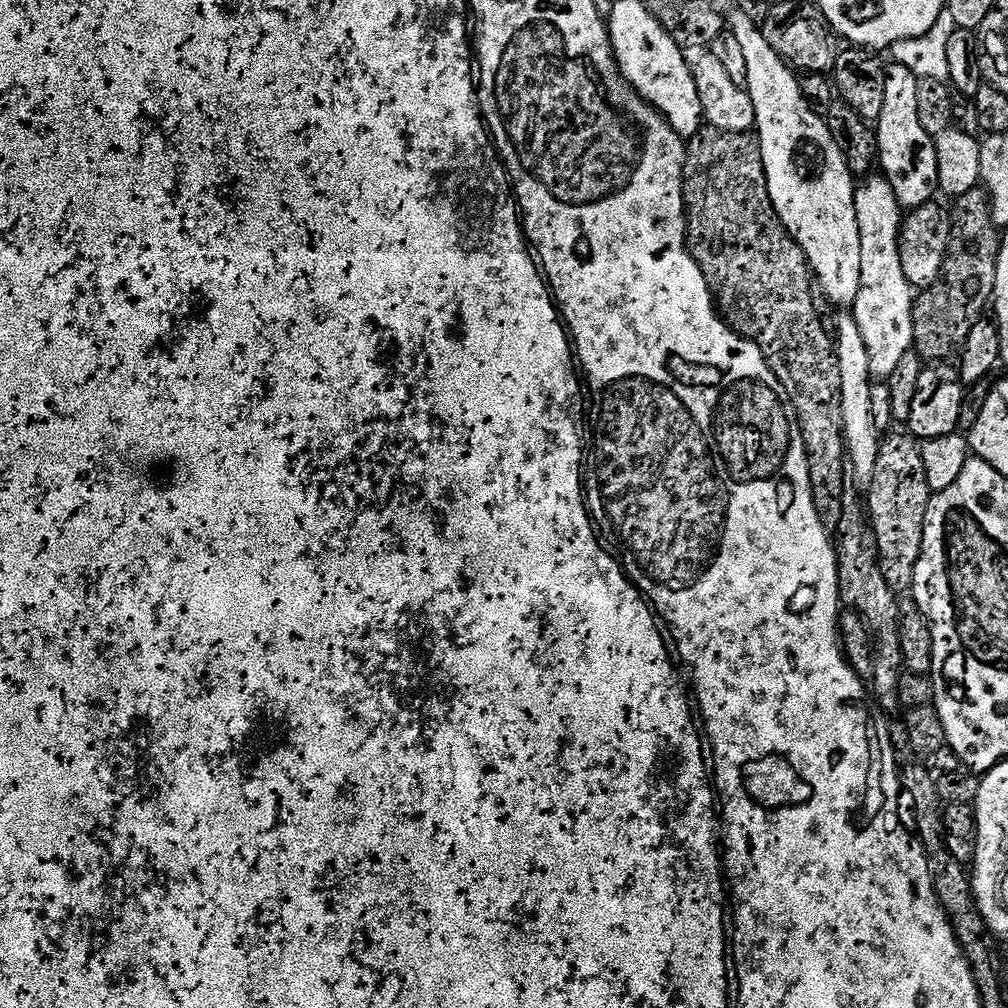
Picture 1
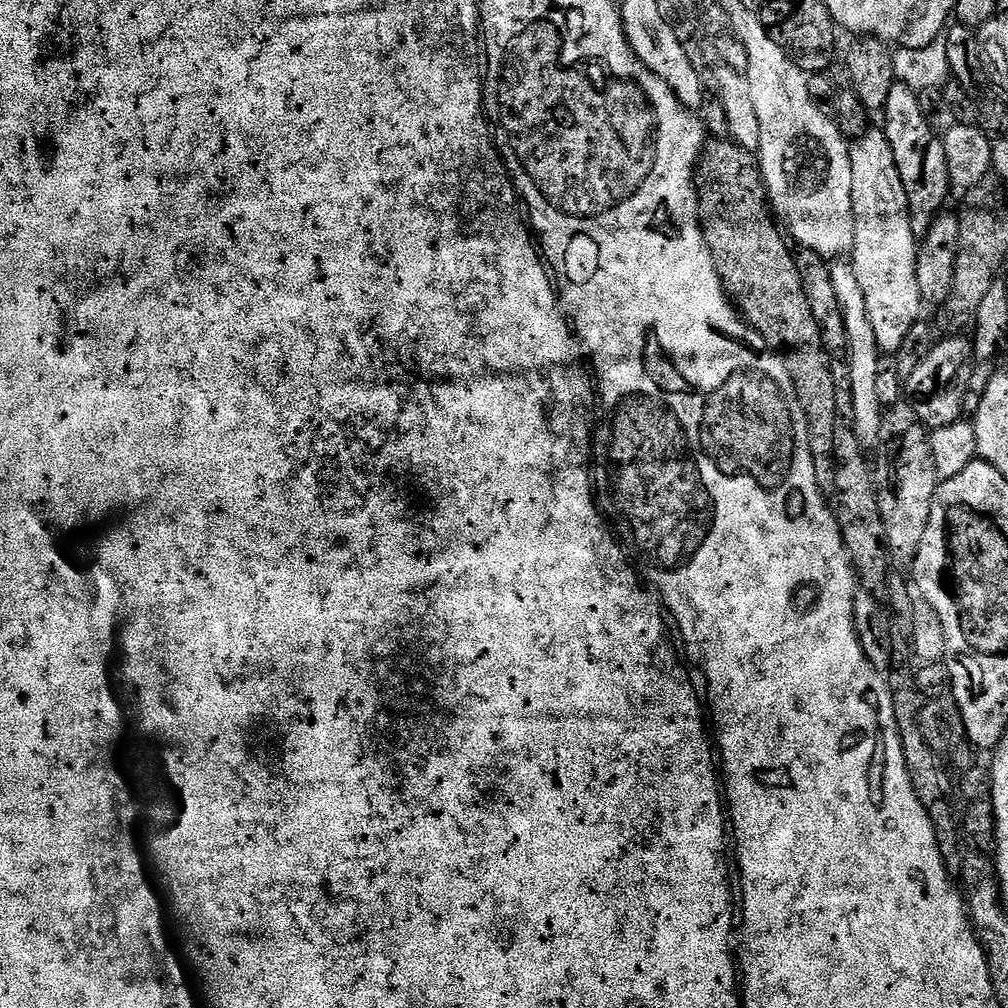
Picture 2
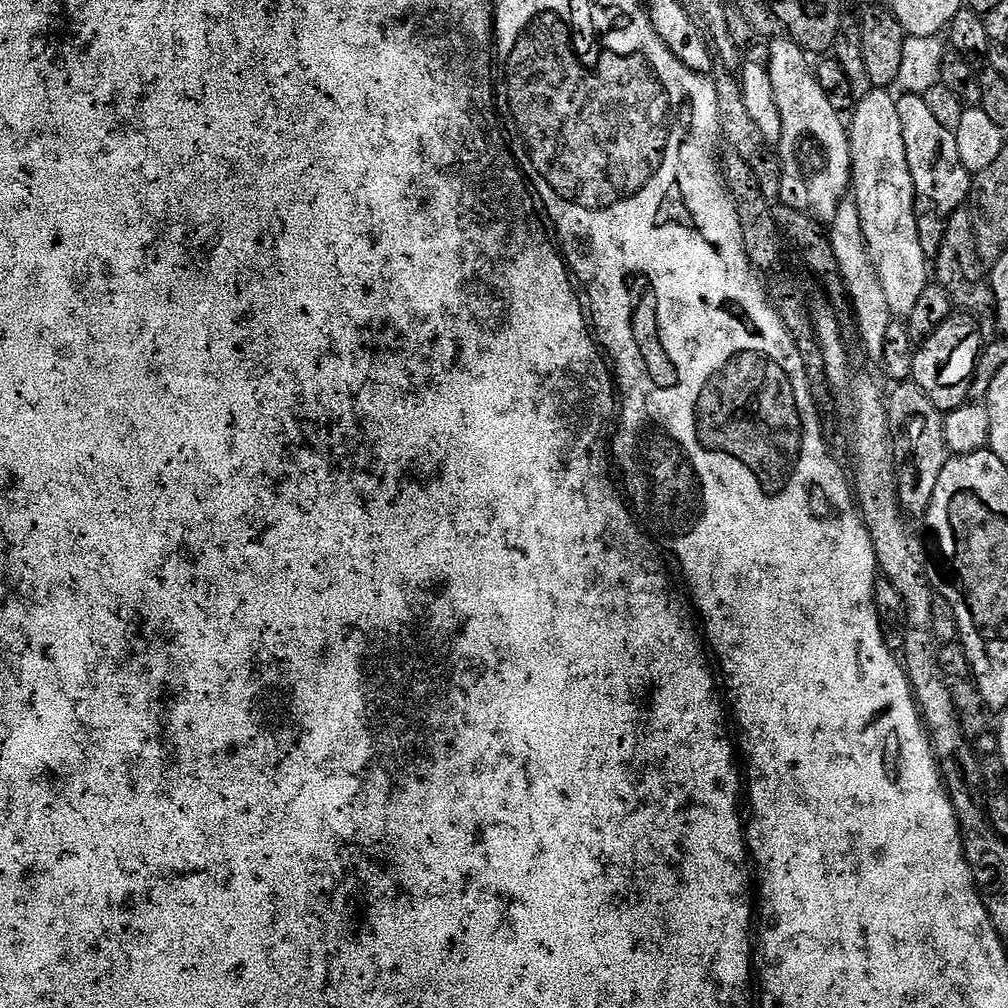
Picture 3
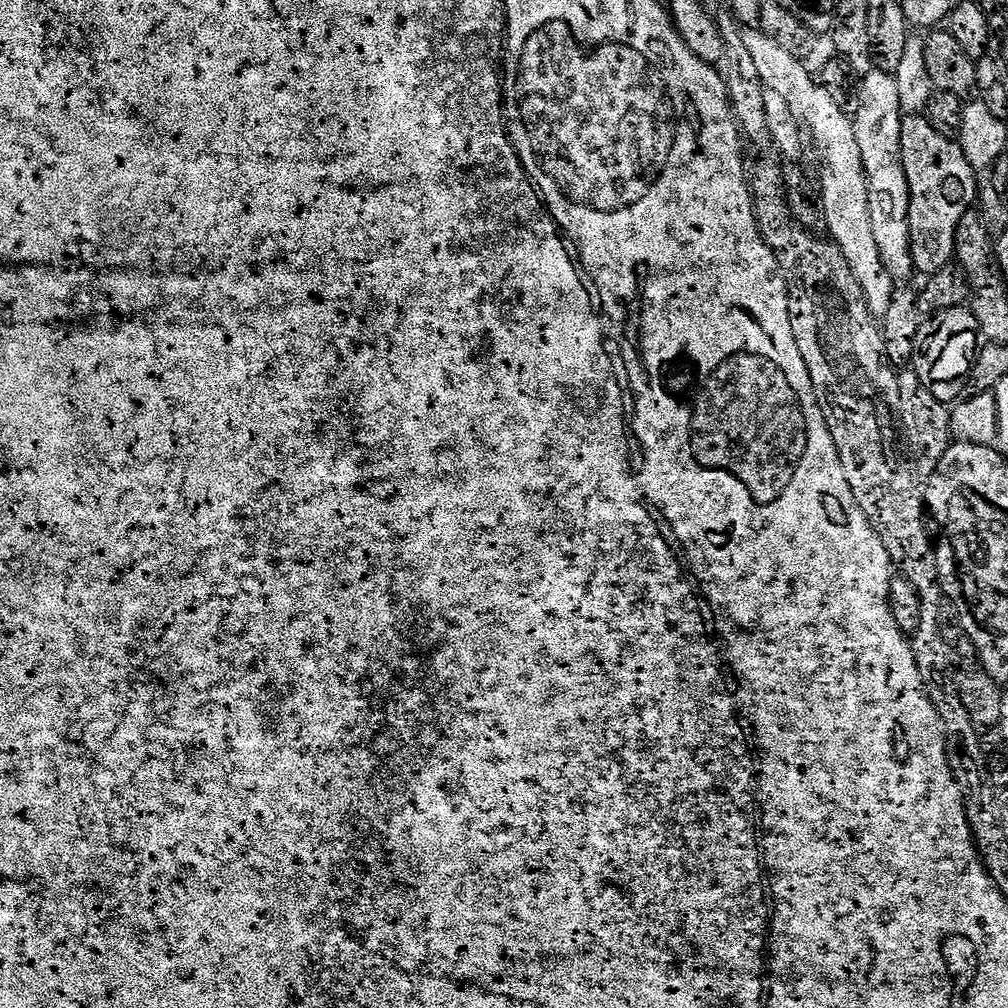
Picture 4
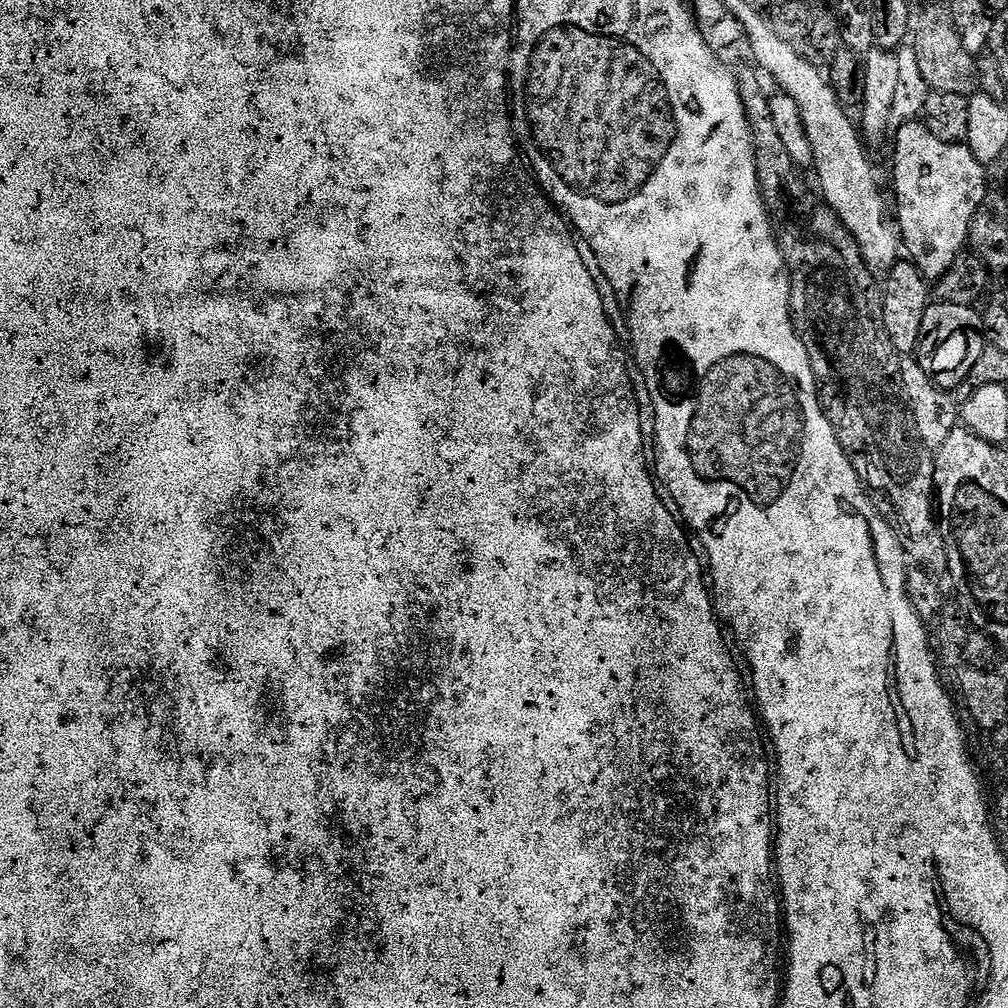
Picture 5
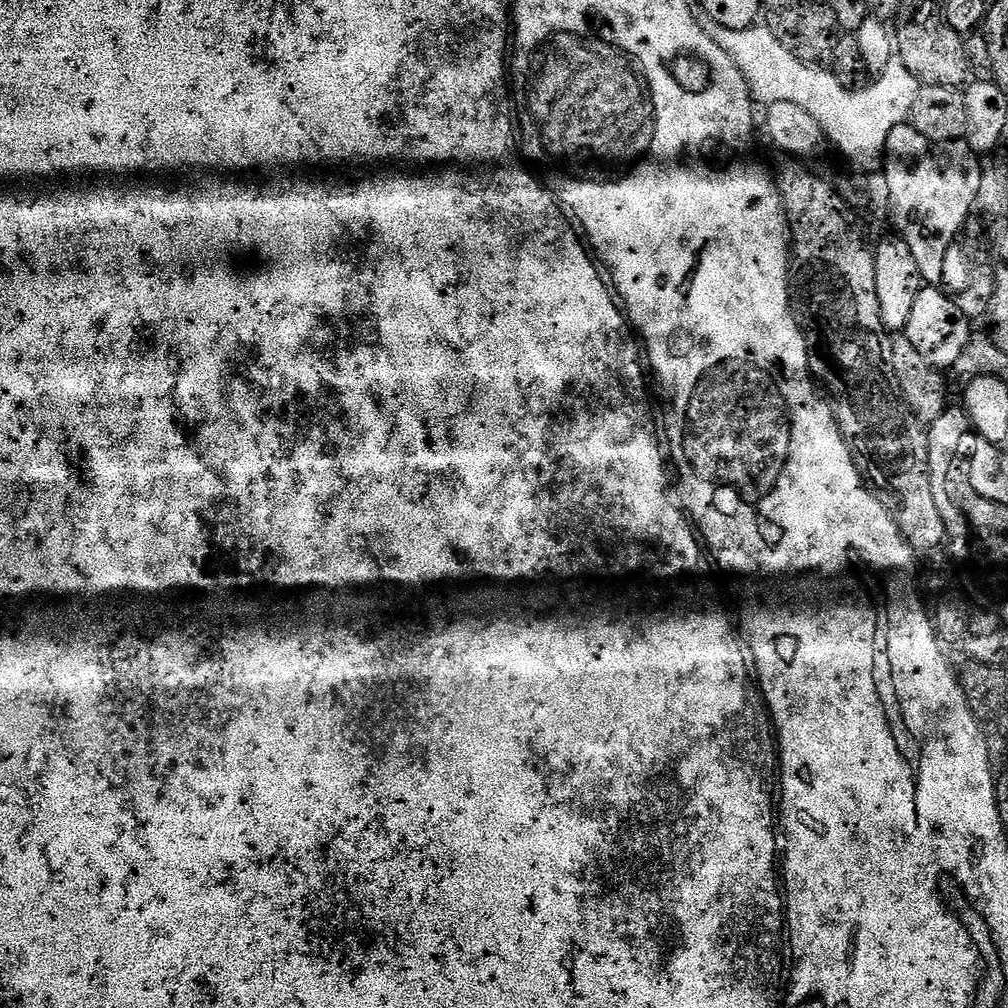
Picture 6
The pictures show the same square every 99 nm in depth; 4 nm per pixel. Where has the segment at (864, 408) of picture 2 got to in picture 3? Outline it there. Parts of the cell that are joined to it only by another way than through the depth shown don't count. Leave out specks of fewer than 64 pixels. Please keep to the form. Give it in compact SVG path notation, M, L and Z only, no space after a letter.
M848 200L841 201L834 218L829 223L828 237L836 258L837 275L842 279L853 314L854 326L858 328L858 336L864 344L867 356L872 359L872 362L878 362L882 356L887 328L893 323L894 317L888 308L876 272L869 262L869 256L866 254L859 214L854 203Z

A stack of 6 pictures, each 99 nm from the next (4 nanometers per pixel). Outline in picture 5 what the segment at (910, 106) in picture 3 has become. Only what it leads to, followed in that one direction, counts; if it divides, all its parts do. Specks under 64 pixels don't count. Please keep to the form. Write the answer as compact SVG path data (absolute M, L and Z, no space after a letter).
M904 122L896 132L896 145L892 148L892 184L896 187L896 216L900 227L903 247L908 250L910 260L924 279L936 282L940 278L936 272L944 276L951 270L957 256L965 251L968 244L968 227L977 211L985 207L988 192L989 173L985 165L974 158L974 154L964 144L942 142L942 138L934 138L930 130L922 122Z

